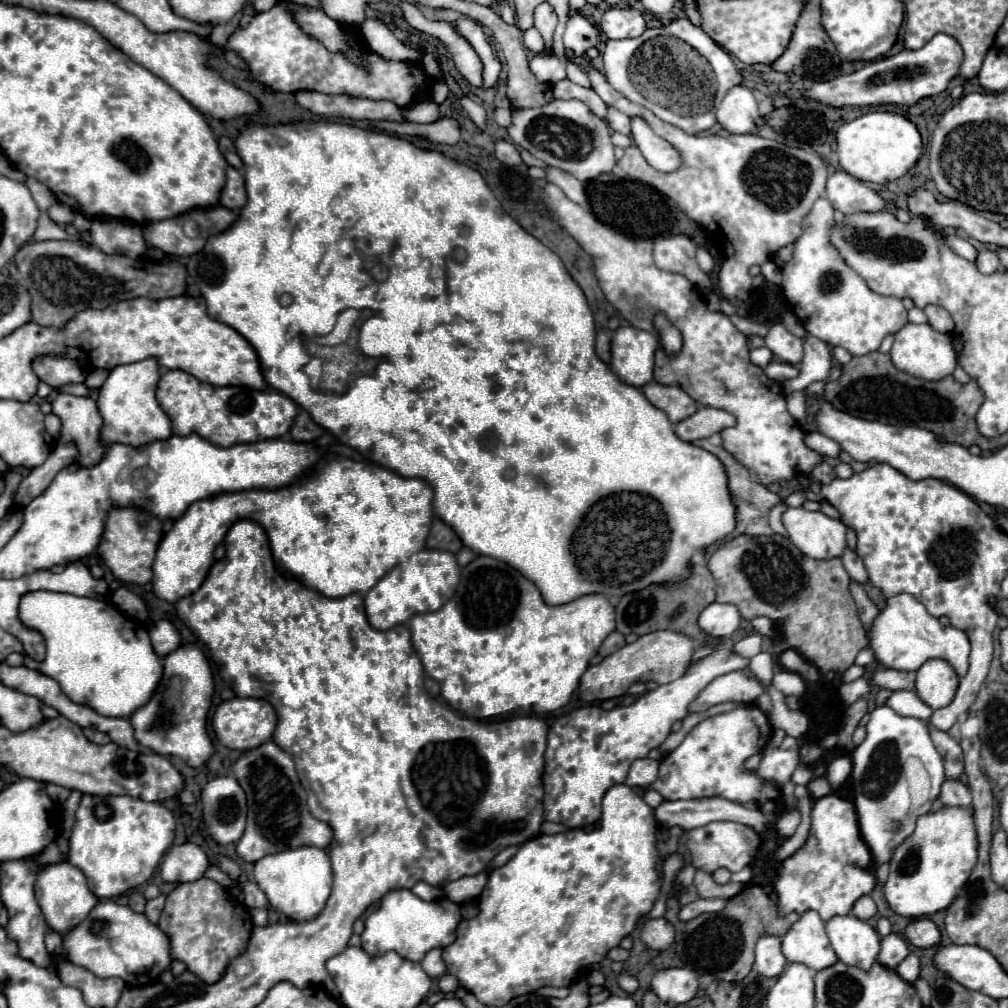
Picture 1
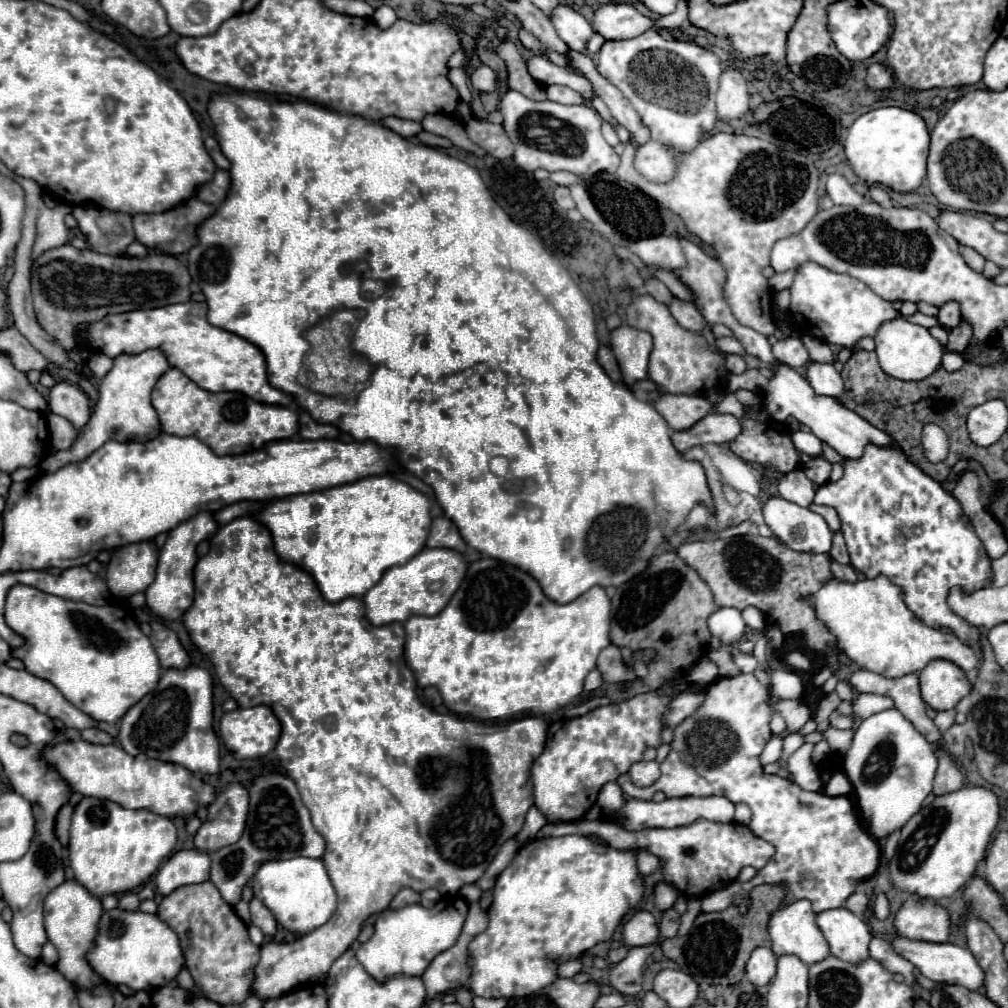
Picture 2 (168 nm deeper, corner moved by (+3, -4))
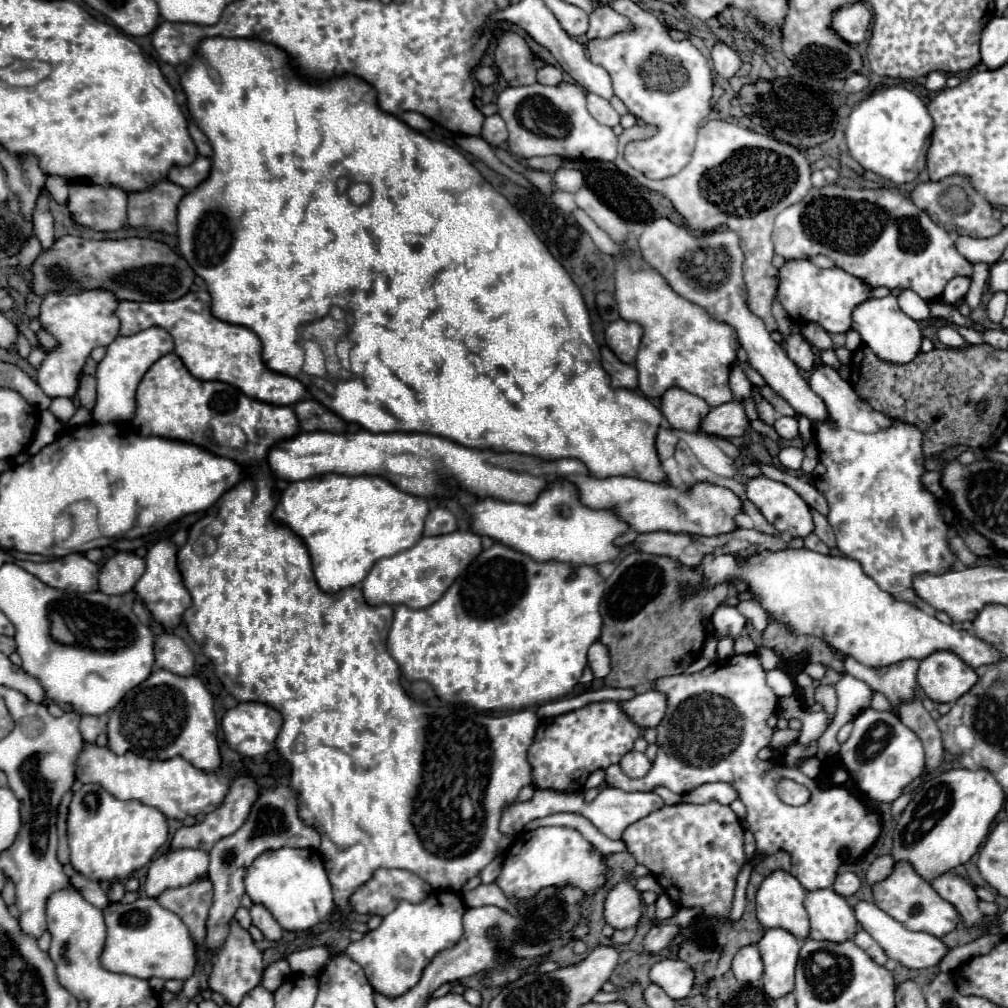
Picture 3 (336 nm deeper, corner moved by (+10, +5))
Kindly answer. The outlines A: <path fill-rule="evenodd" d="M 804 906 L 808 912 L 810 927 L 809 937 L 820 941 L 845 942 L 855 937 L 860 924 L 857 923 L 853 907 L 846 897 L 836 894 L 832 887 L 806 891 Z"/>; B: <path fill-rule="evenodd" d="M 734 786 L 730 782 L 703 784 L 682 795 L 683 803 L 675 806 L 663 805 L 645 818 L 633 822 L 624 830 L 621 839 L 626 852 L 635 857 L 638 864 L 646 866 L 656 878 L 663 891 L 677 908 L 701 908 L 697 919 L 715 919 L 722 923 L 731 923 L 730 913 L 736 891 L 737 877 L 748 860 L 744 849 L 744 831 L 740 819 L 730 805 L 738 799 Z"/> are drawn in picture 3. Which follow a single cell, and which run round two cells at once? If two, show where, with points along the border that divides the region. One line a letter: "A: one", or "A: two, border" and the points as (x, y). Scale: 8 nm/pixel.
A: one
B: two, border (683, 803), (692, 802), (700, 804), (715, 800), (729, 805)

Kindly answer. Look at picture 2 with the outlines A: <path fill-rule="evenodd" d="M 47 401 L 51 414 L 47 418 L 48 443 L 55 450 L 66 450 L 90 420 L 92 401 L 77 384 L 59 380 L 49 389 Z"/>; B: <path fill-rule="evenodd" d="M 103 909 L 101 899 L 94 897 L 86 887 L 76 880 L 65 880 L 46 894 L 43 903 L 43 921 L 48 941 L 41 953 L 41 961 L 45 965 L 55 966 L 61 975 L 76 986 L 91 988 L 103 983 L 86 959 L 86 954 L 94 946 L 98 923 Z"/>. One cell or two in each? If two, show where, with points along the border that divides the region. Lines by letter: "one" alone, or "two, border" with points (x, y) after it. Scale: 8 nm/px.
A: two, border (51, 413), (54, 412), (63, 416), (79, 429)
B: two, border (48, 941), (55, 947), (58, 953), (58, 960), (55, 965)

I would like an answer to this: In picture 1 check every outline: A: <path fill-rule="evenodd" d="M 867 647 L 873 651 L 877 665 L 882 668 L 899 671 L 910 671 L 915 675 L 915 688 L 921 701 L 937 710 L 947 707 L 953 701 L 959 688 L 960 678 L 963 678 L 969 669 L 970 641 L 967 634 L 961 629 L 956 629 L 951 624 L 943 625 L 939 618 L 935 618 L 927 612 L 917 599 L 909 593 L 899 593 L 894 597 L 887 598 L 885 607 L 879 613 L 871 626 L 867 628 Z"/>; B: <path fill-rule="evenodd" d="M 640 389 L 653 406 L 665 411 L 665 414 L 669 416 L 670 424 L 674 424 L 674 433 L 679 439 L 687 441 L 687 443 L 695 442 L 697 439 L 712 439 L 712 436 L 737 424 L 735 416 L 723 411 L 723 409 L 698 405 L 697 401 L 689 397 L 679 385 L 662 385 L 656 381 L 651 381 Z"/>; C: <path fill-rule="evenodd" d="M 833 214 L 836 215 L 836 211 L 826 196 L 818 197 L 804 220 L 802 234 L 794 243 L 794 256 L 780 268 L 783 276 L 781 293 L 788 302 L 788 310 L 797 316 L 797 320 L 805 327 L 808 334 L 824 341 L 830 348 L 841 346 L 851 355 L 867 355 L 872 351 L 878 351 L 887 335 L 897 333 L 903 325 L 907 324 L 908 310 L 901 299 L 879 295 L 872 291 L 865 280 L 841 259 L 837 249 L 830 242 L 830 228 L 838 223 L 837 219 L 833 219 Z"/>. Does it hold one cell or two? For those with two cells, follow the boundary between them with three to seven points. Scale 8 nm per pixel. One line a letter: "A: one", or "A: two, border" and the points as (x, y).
A: two, border (914, 674), (929, 658), (943, 658), (960, 677)
B: two, border (700, 406), (695, 412), (674, 424)
C: one

